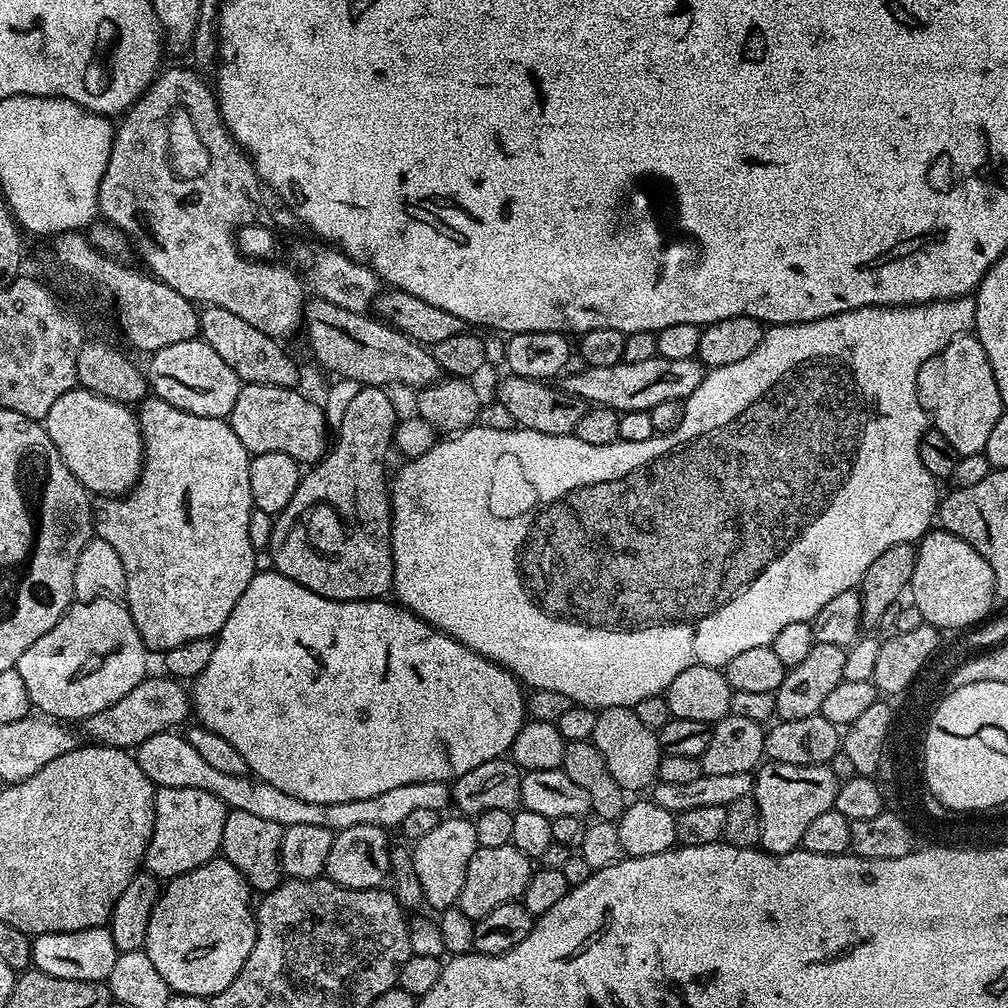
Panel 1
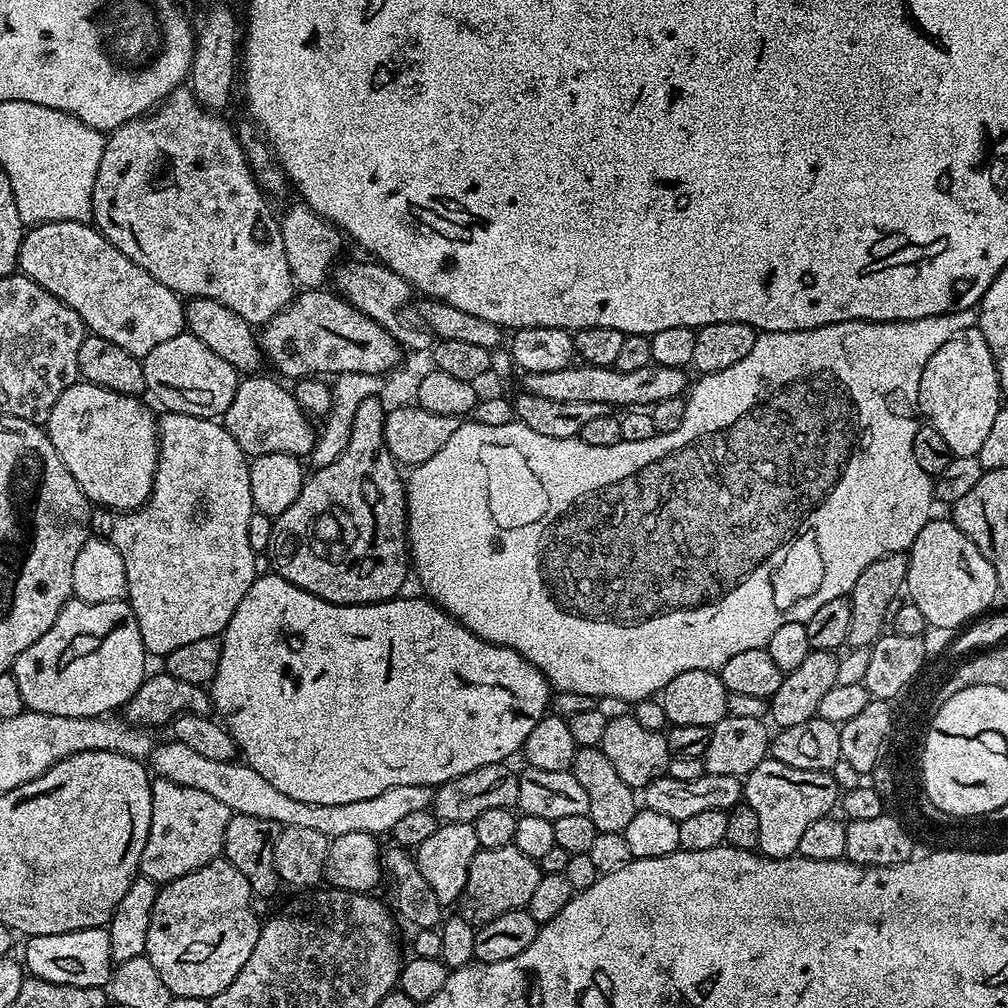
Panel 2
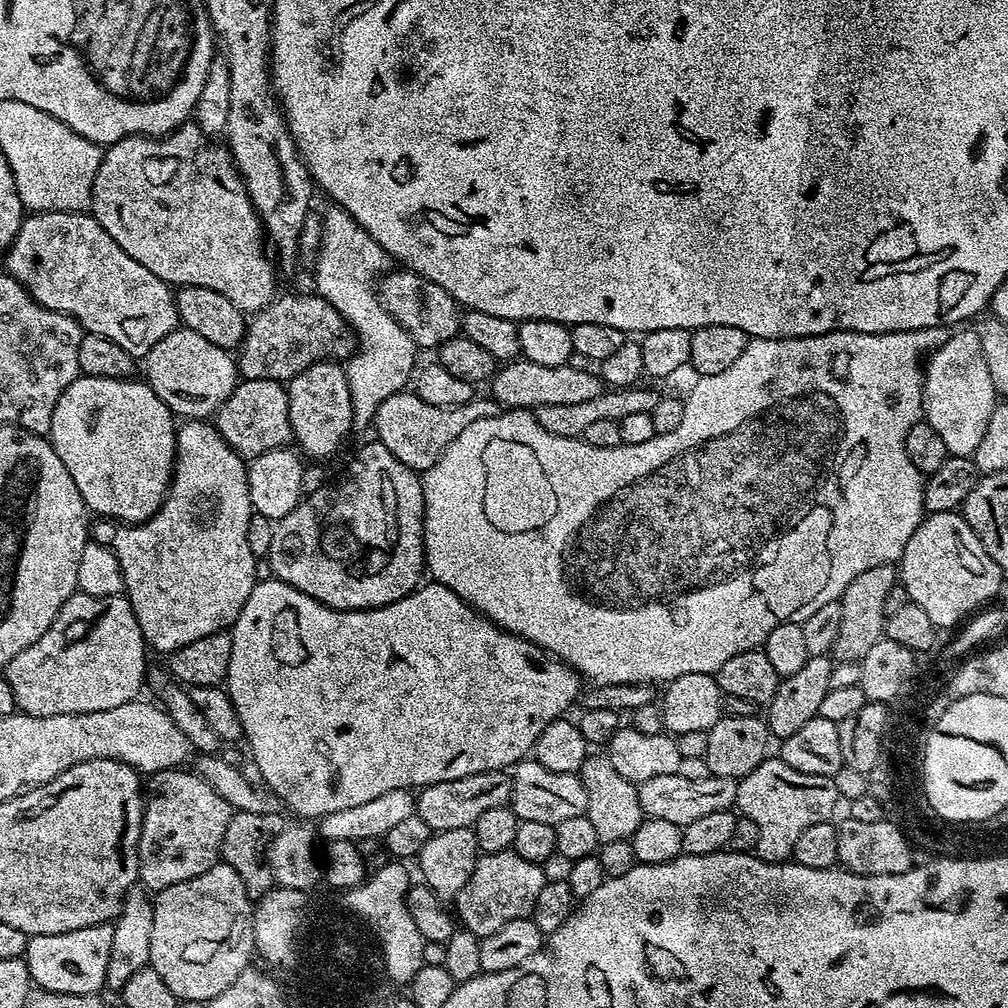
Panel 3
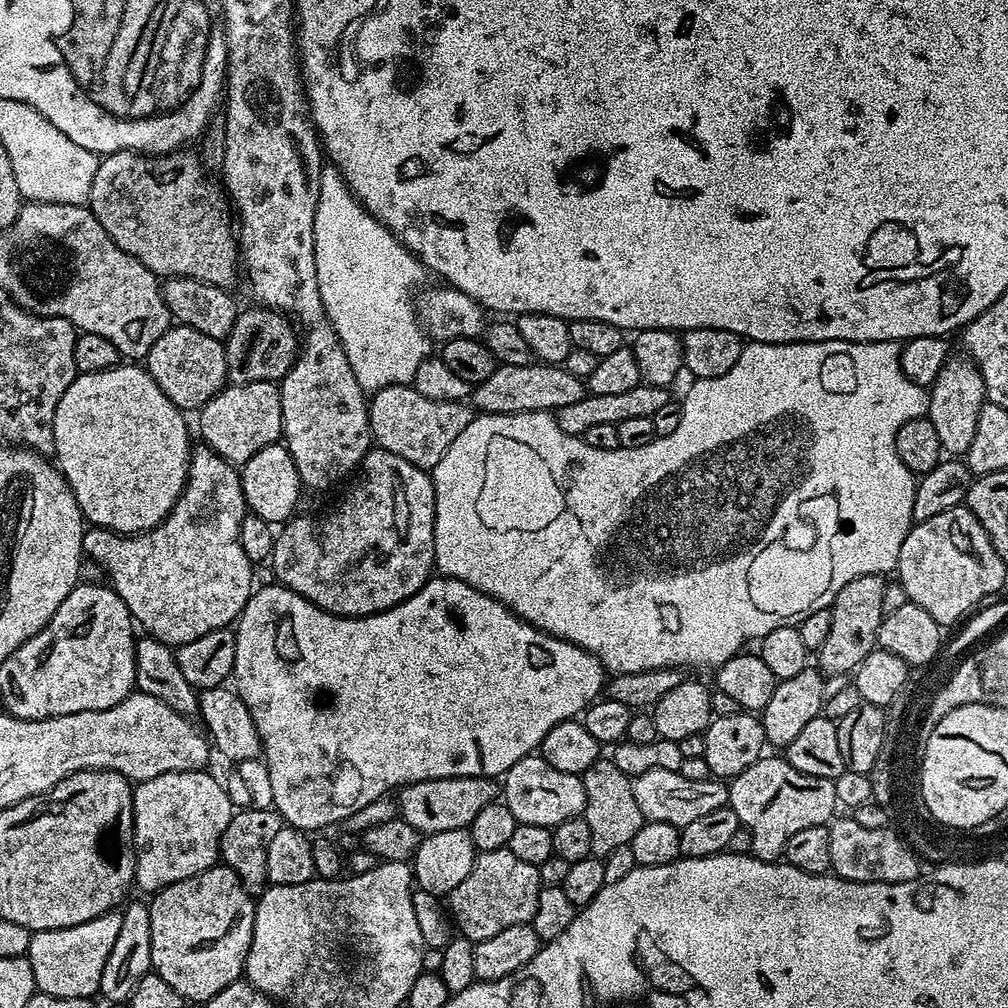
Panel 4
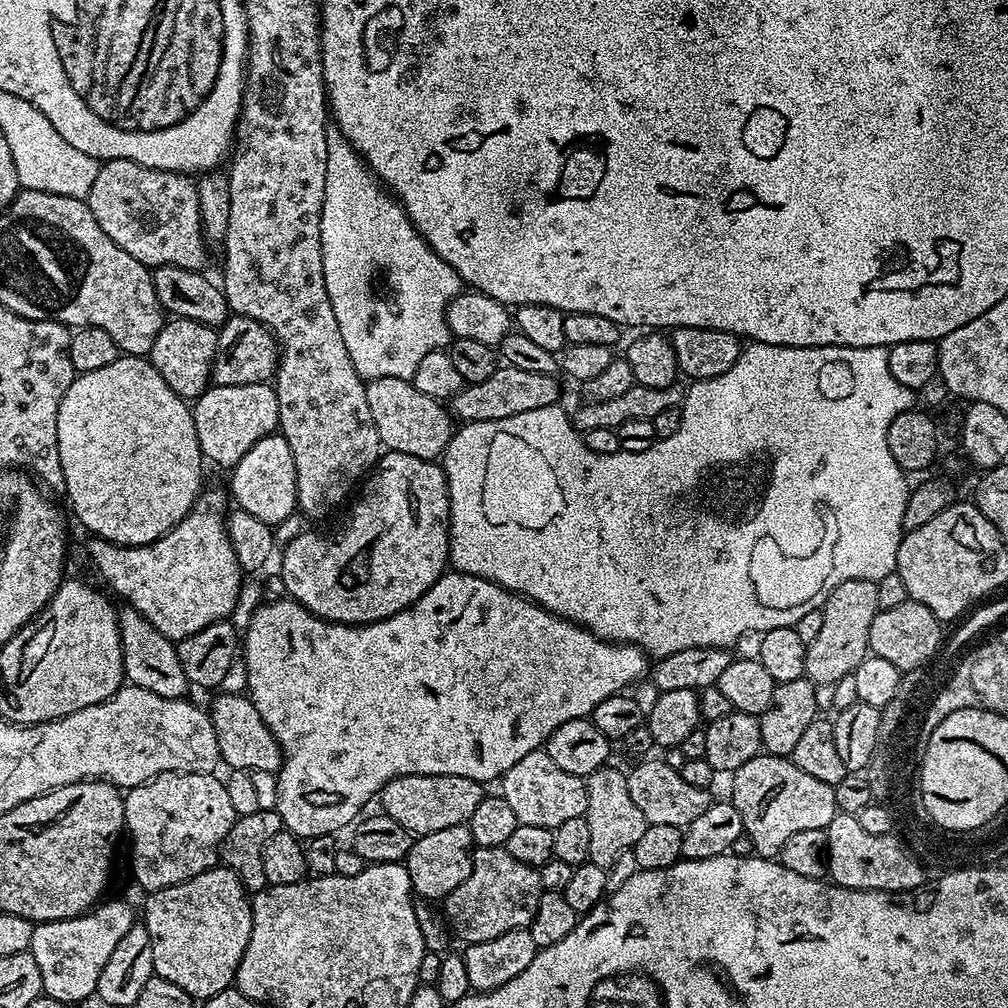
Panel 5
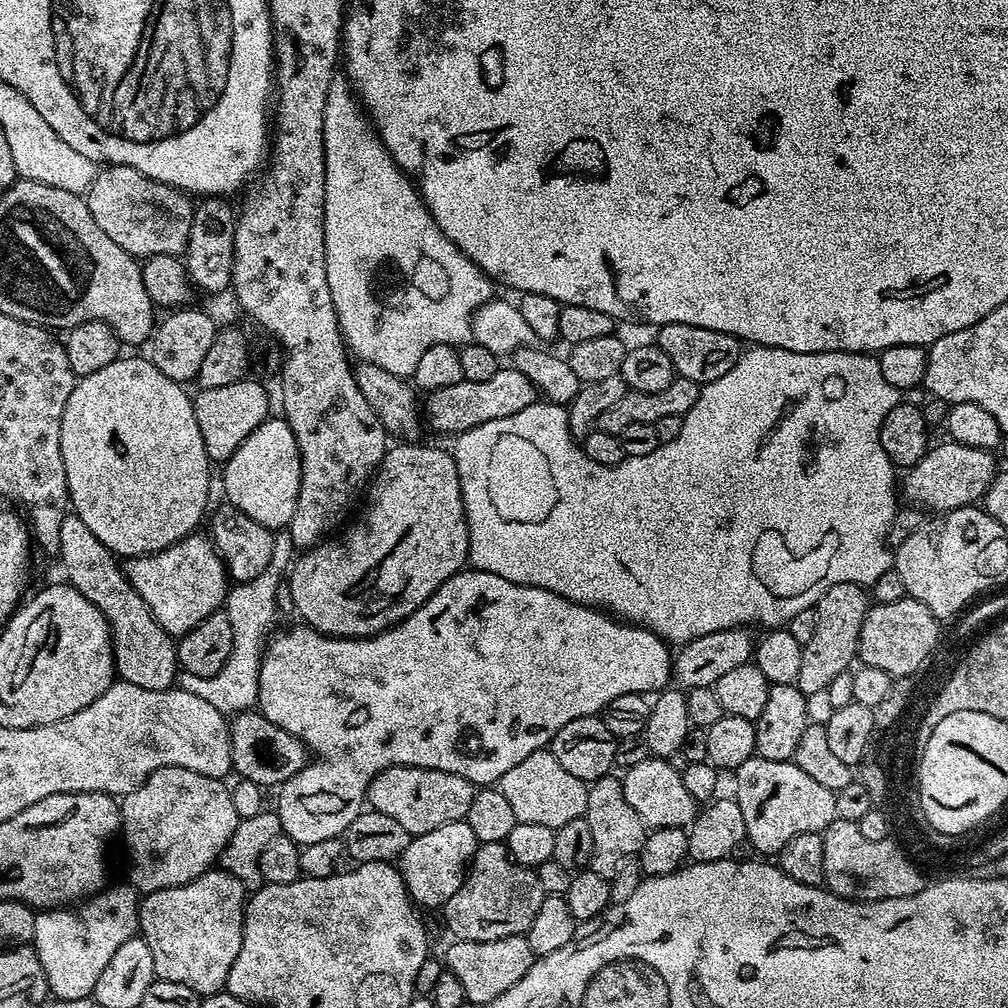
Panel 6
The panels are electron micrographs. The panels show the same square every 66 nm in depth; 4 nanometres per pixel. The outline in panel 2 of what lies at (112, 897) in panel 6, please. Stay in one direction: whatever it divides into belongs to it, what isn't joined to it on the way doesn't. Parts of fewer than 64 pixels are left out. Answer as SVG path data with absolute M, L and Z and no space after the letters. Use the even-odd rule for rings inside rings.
M107 927L87 928L70 934L29 936L25 944L28 945L24 948L22 964L35 979L87 988L104 988L112 979L114 961Z

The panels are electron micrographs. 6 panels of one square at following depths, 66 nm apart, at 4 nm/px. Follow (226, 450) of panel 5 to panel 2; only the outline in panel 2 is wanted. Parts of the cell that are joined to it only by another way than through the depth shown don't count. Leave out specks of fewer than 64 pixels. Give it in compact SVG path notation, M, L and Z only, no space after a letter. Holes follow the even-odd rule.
M252 374L241 379L236 385L234 402L224 411L222 423L224 428L238 442L238 446L243 450L245 456L255 458L262 454L290 454L301 458L307 457L317 441L317 429L312 429L310 416L296 401L295 395L288 392L279 384L279 379L271 380L265 374Z

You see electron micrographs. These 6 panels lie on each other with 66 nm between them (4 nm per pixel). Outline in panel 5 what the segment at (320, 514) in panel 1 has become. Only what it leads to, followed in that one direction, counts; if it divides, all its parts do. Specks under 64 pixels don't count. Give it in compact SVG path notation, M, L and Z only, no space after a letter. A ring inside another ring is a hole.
M385 451L367 480L348 525L337 536L305 530L279 553L285 593L334 624L373 624L406 610L438 582L450 564L450 498L443 467L410 454Z

